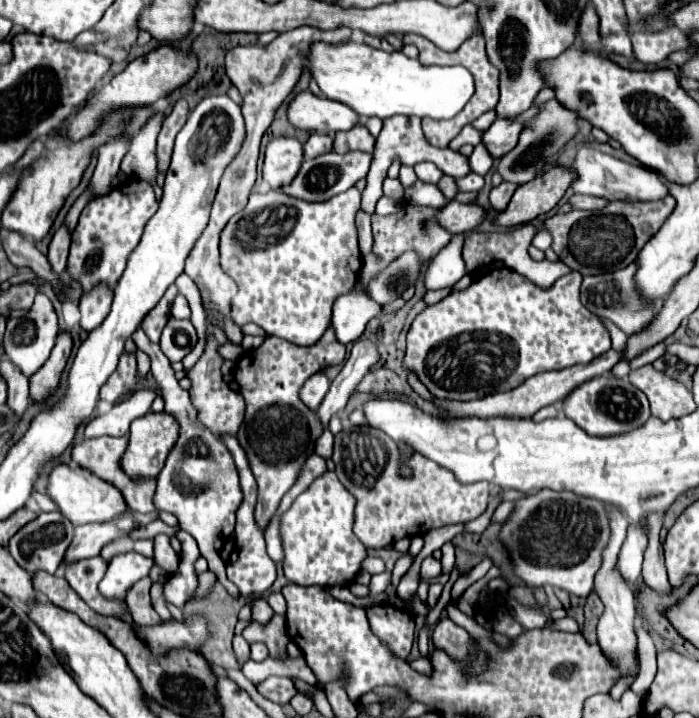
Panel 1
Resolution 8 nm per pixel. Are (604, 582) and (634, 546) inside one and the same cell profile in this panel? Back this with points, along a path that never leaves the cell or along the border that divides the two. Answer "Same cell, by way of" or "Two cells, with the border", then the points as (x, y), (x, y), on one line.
Two cells, with the border (629, 525), (624, 545), (621, 547), (617, 559), (617, 571), (621, 573), (621, 577), (624, 577), (625, 581), (629, 582), (629, 585), (633, 586)

